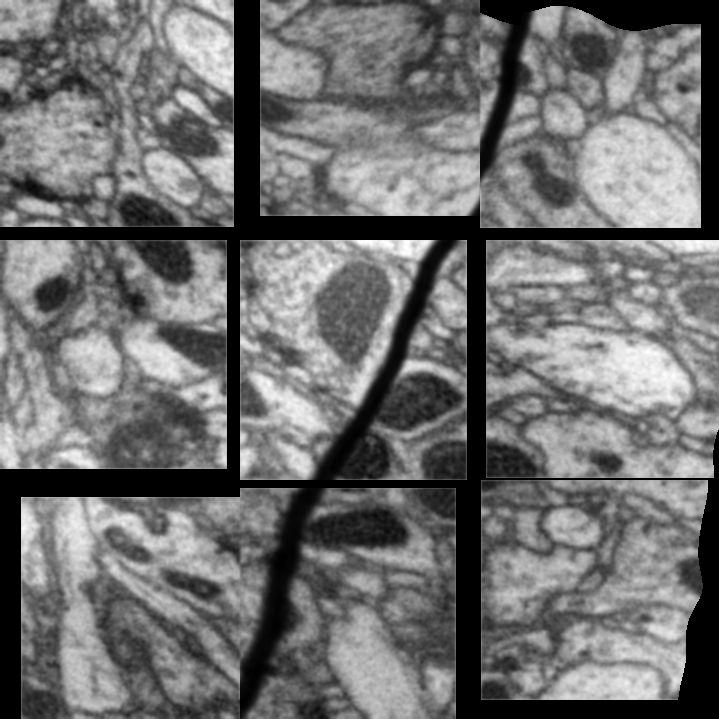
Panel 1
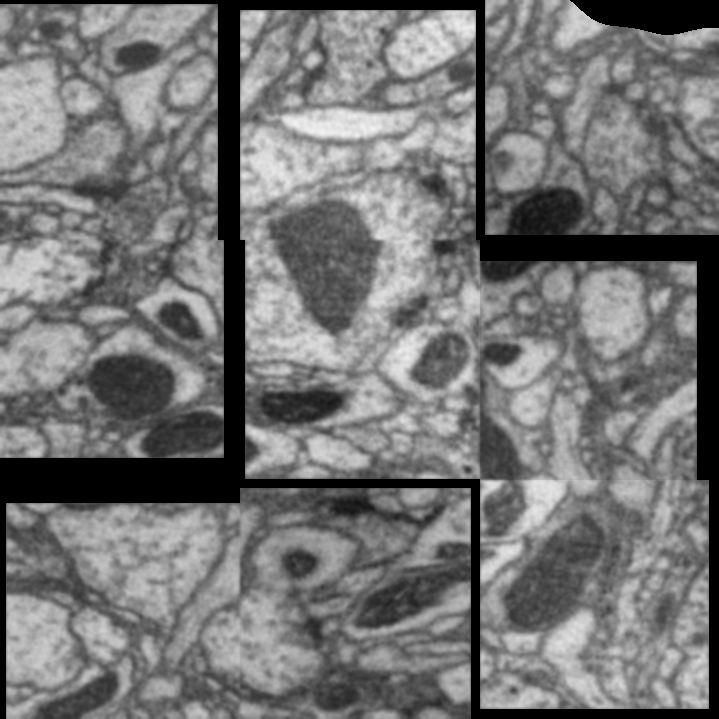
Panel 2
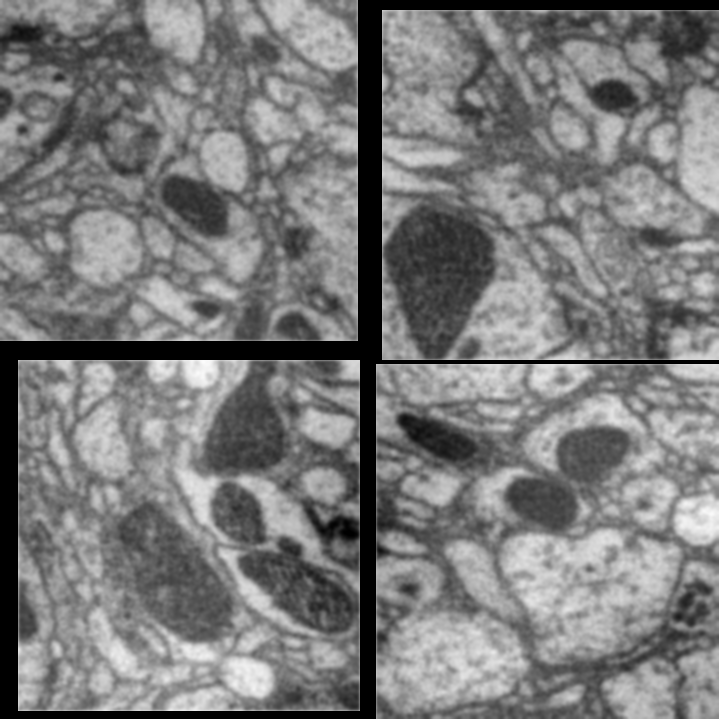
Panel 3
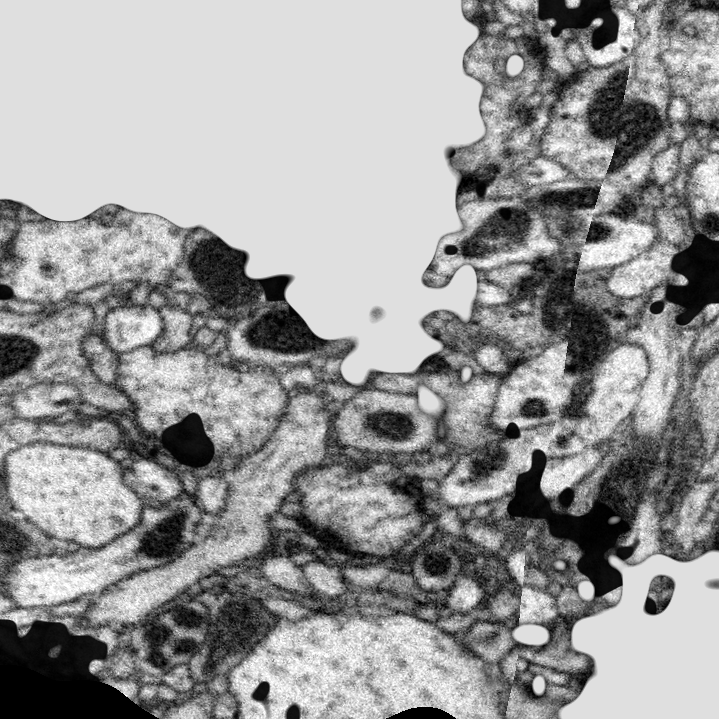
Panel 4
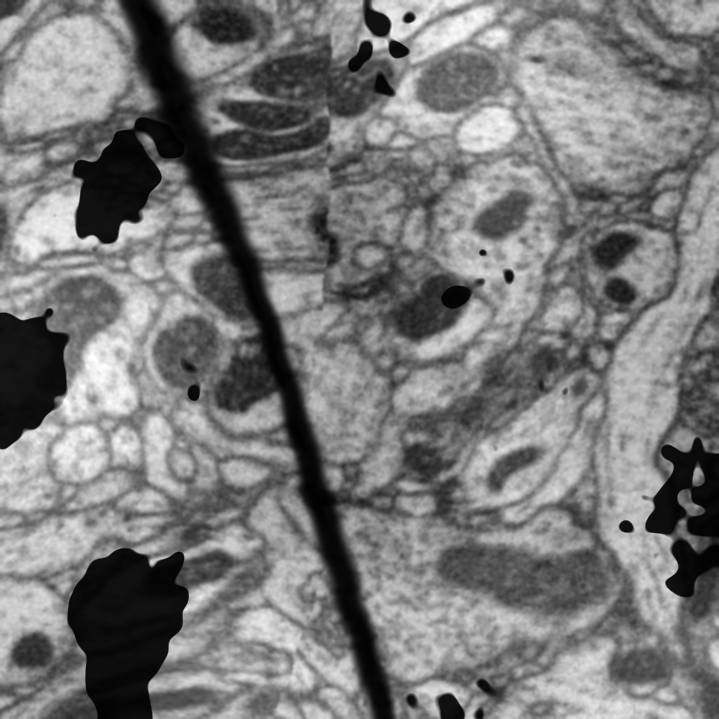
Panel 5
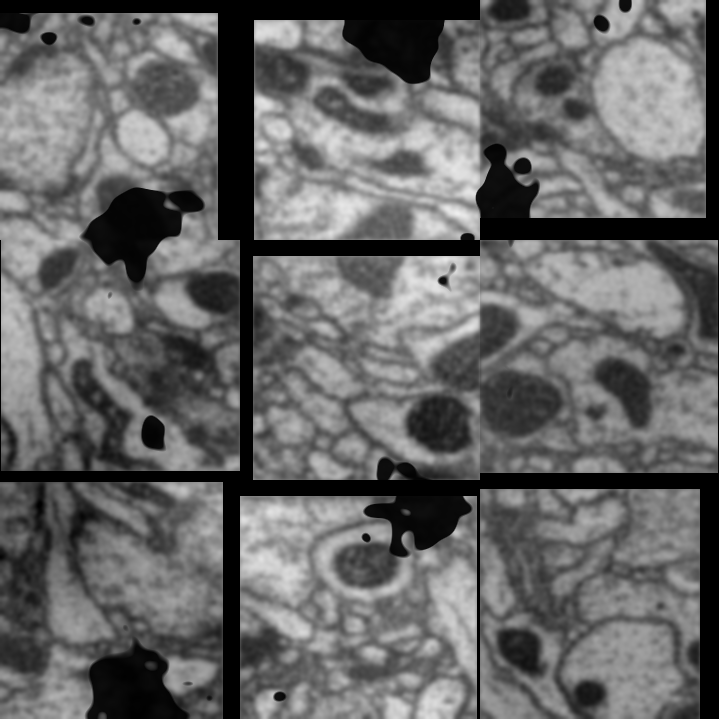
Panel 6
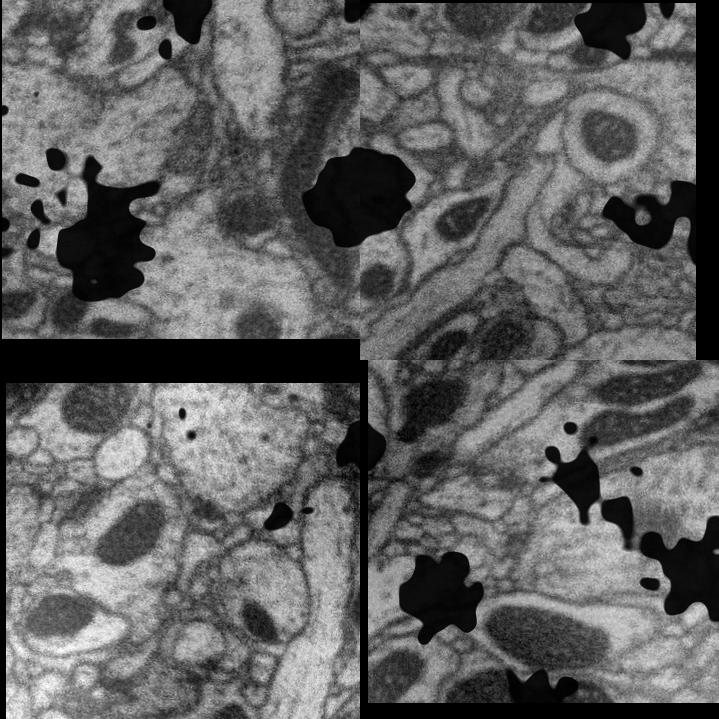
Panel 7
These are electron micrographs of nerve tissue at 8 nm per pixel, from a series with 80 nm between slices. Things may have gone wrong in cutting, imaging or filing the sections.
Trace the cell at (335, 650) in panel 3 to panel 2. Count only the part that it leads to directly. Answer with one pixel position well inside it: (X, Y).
(383, 659)

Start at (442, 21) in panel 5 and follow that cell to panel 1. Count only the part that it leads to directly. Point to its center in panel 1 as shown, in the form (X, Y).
(188, 99)

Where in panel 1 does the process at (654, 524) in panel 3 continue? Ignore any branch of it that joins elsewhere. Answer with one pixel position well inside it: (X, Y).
(528, 531)

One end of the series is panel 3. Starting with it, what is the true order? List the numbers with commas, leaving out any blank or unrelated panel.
3, 2, 4, 1, 6, 7, 5

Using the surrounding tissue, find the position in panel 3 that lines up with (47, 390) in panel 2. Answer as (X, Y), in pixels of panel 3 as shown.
(671, 462)

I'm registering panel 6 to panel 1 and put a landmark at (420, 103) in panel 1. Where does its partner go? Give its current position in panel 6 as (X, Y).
(383, 80)

